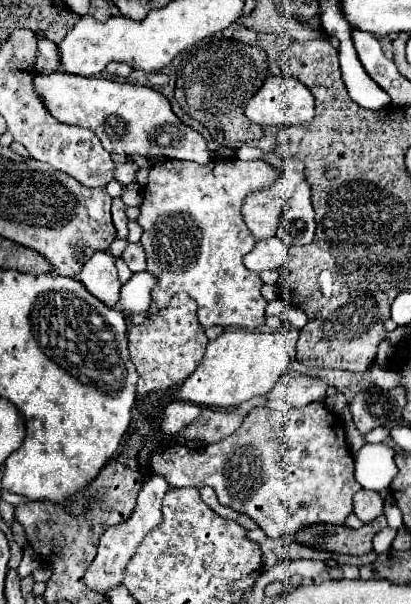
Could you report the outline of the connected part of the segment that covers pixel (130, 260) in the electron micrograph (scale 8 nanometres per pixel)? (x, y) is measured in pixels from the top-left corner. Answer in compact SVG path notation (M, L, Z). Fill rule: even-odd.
M129 243L127 249L123 251L123 259L133 273L143 271L147 267L147 257L145 251L139 251L139 243Z

